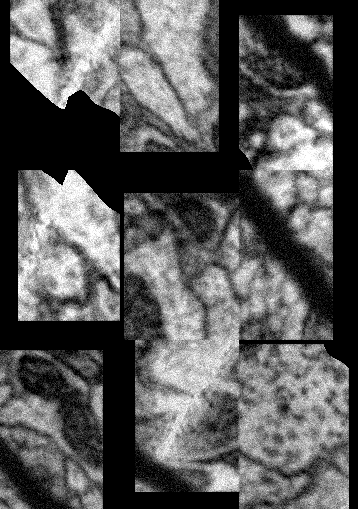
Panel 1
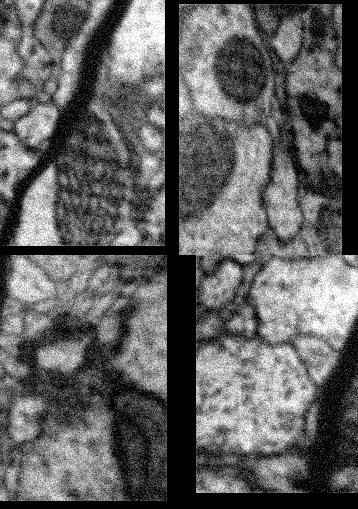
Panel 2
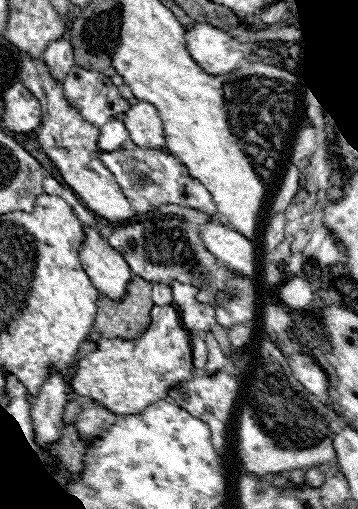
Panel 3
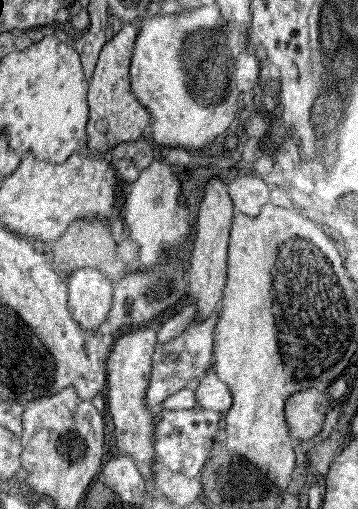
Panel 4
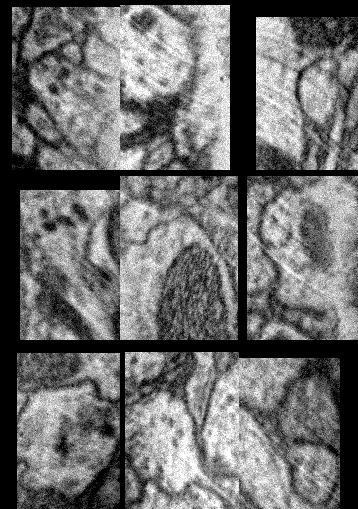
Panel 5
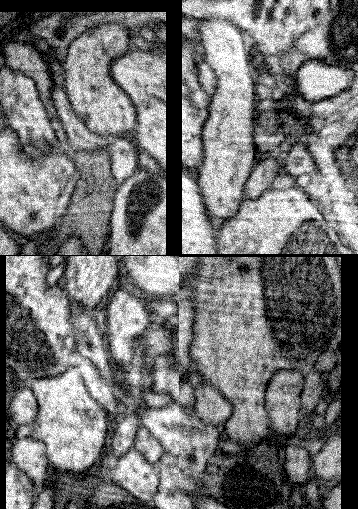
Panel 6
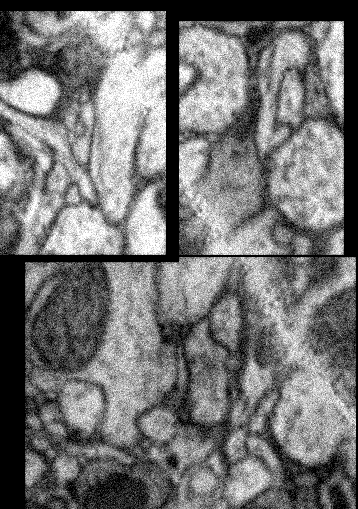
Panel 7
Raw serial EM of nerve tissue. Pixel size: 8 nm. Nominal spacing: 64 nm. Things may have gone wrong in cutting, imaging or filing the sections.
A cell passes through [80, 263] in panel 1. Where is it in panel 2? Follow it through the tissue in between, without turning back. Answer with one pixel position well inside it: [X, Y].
[220, 285]

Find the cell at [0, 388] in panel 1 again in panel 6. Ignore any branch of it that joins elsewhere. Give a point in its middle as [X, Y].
[184, 396]

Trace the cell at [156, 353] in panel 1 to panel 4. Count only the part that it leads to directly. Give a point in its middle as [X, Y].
[41, 202]

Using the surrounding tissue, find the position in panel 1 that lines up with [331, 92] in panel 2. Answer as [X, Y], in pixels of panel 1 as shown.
[36, 402]

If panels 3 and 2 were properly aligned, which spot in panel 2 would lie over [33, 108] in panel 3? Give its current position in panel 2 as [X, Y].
[296, 48]

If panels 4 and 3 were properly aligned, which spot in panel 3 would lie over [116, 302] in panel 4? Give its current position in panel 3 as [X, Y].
[130, 261]

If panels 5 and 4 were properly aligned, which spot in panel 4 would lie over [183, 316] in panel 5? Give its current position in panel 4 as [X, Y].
[300, 294]

